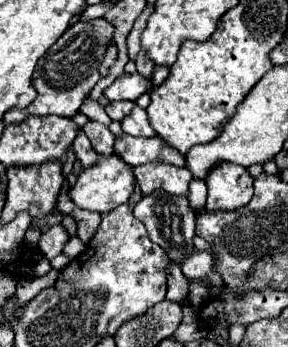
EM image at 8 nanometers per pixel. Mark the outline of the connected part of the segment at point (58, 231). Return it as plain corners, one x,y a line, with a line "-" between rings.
57,223
57,225
53,225
51,229
47,229
47,231
41,235
41,239
39,239
39,251
41,251
47,259
53,259
53,257
59,255
59,251
63,249
63,245
65,245
67,241
69,241
67,229
65,229
61,223

